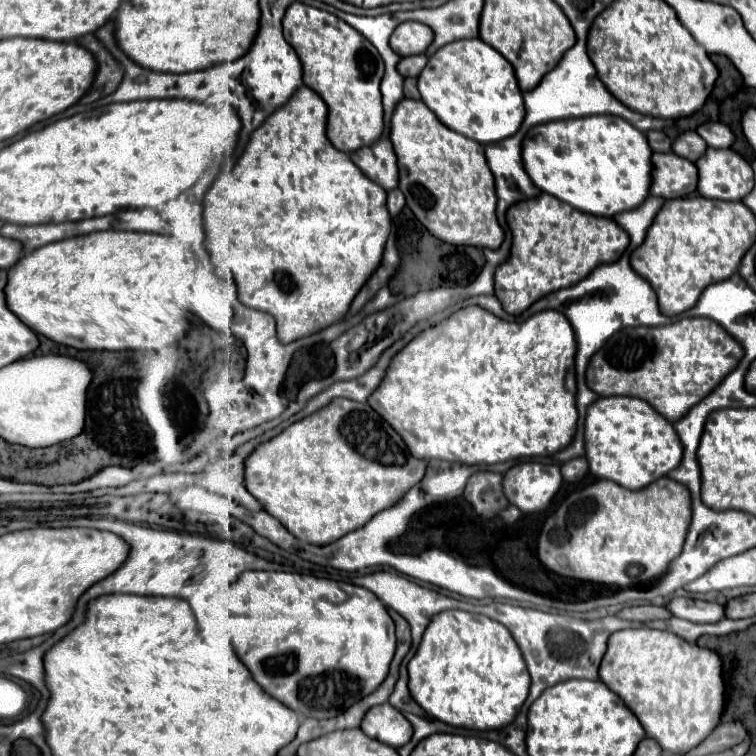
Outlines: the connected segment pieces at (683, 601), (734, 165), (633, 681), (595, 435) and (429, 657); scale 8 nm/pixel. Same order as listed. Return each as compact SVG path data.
M674 597L670 603L664 605L674 617L688 619L694 623L714 623L724 617L724 607L718 603L688 599L688 597Z
M712 149L696 161L698 193L708 199L740 201L754 187L752 167L732 149Z
M624 629L616 631L608 639L608 649L600 663L600 681L612 689L626 707L638 717L646 735L654 739L666 755L682 755L696 747L720 721L720 709L724 707L724 681L720 657L698 645L686 643L668 631L656 629Z
M598 397L586 411L584 447L590 473L610 479L626 489L640 489L676 469L682 459L682 443L660 413L636 397Z
M442 611L432 617L416 655L408 663L408 689L414 701L430 717L436 717L438 721L454 727L486 731L508 725L520 711L520 705L526 701L528 687L530 675L510 631L484 615L468 611Z

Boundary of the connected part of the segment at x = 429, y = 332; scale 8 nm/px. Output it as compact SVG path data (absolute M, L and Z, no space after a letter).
M464 307L456 313L452 313L442 323L422 331L416 335L406 347L402 347L390 361L386 375L380 383L380 387L368 397L368 405L388 423L396 433L402 435L408 451L416 459L442 459L442 461L456 461L464 465L492 465L492 463L504 463L514 461L520 457L542 457L552 455L560 449L564 449L576 431L576 377L574 377L574 365L572 357L576 351L576 339L572 333L572 327L568 325L568 319L562 313L556 311L540 311L528 317L522 323L510 323L502 321L496 315L488 313L482 307Z

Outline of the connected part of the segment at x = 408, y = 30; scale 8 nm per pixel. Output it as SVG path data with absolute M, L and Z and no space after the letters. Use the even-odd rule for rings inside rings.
M414 21L400 23L390 37L392 51L402 57L424 53L430 43L432 43L432 29L426 27L424 23Z

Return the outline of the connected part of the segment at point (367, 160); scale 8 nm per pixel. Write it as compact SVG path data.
M378 139L370 147L362 147L350 153L350 159L382 189L390 191L398 185L396 155L388 139Z

